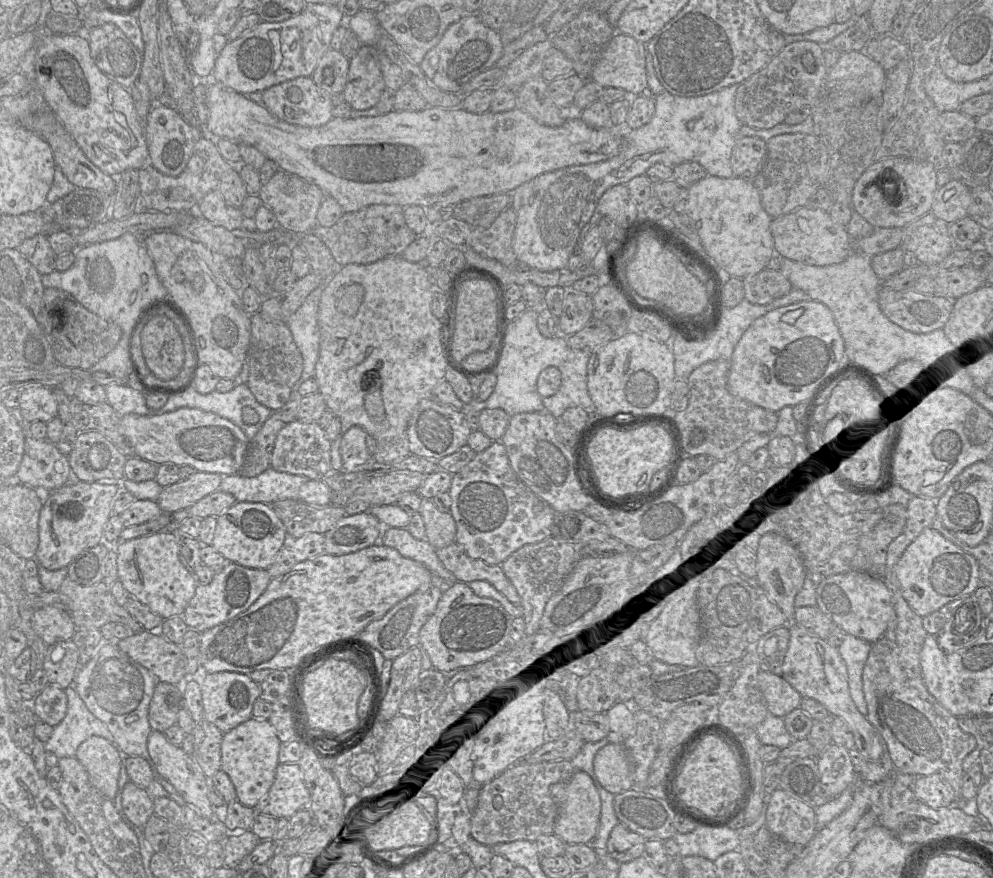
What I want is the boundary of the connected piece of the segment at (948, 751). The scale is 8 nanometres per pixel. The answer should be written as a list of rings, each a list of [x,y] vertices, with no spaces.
[[[914,496],[906,505],[907,522],[902,533],[887,548],[886,570],[883,581],[892,595],[894,616],[882,637],[872,644],[870,654],[862,674],[863,693],[868,708],[867,719],[883,737],[894,770],[914,777],[938,774],[949,784],[955,795],[955,804],[961,803],[961,788],[964,771],[962,763],[966,756],[976,747],[976,739],[965,733],[958,725],[958,719],[945,709],[927,690],[920,667],[920,653],[926,636],[922,618],[916,614],[902,595],[900,583],[895,576],[895,567],[905,549],[926,528],[931,527],[936,517],[938,499]]]

